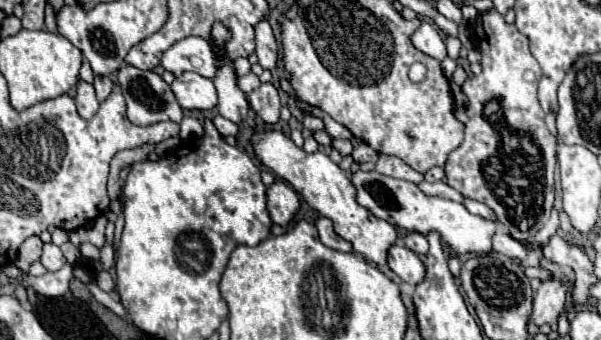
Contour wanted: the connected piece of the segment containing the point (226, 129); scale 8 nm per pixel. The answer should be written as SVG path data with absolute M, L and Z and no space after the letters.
M216 116L212 122L214 122L216 130L218 130L222 136L238 136L238 132L240 132L234 122L228 122L228 120L222 118L222 116Z

